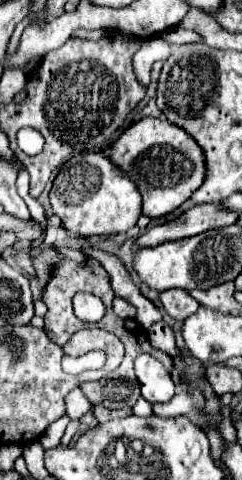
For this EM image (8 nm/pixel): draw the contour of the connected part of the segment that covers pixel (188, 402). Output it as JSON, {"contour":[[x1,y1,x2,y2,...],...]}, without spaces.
{"contour":[[178,391,168,403,152,405,152,411,158,417,186,415,186,417,194,419,194,423,200,425,200,421,202,421,202,403,204,403,204,399,200,399,200,395,188,395,186,391]]}

